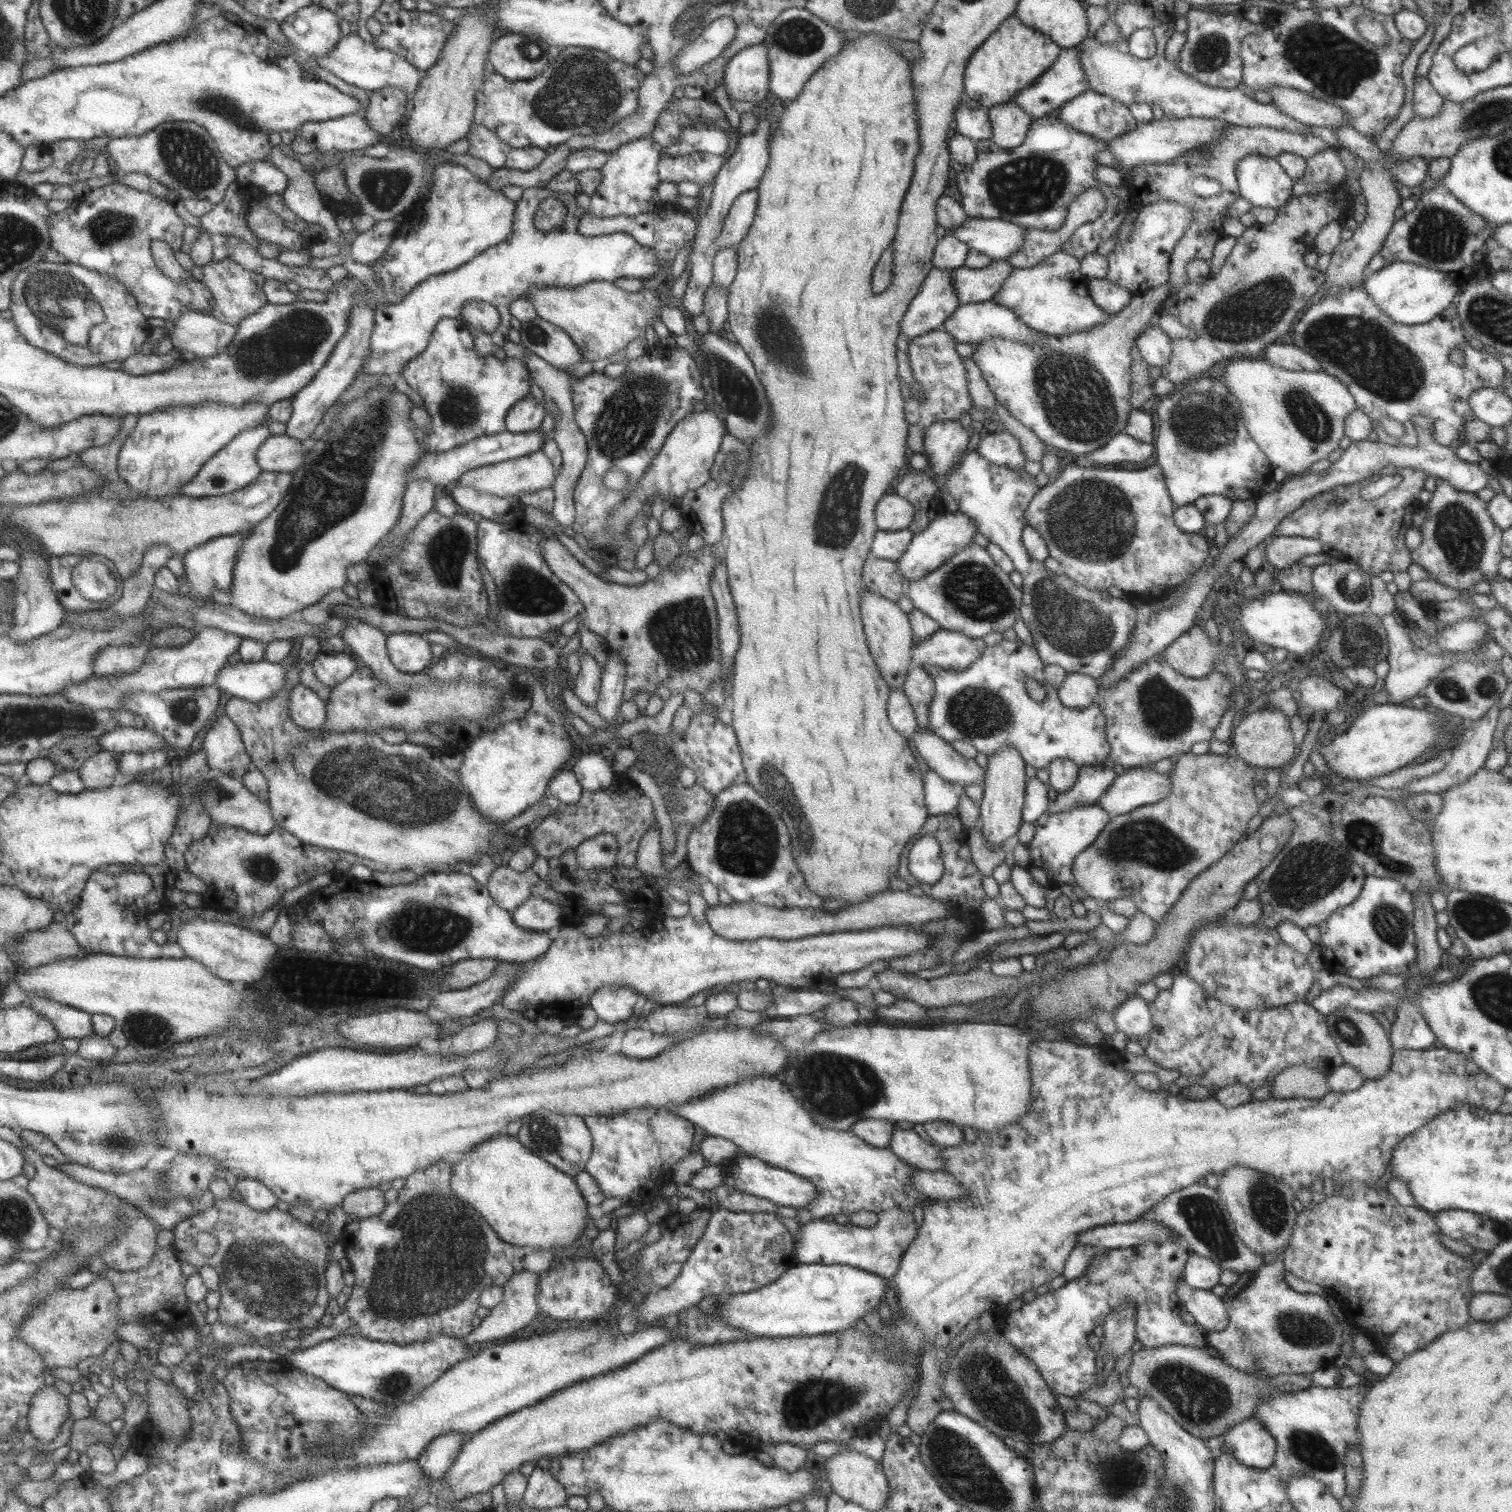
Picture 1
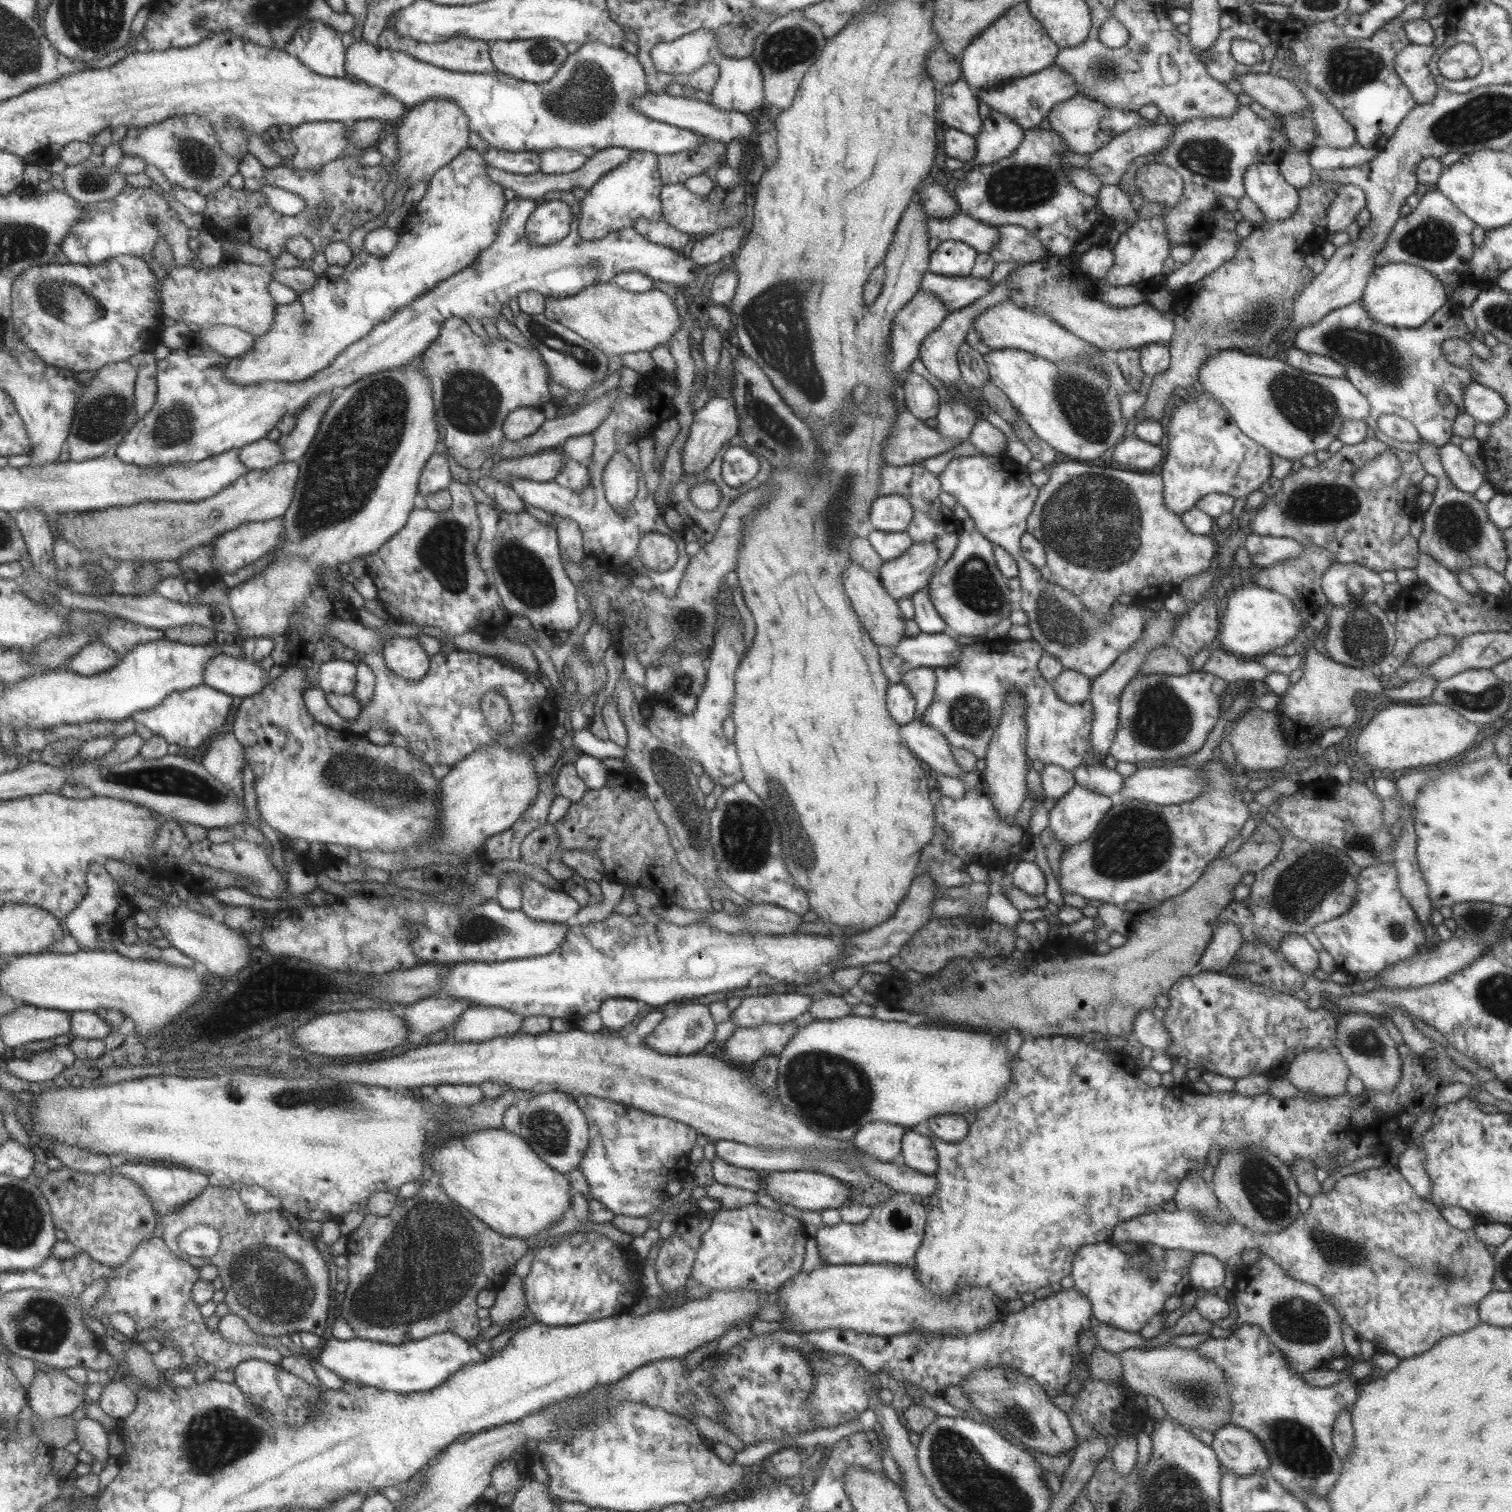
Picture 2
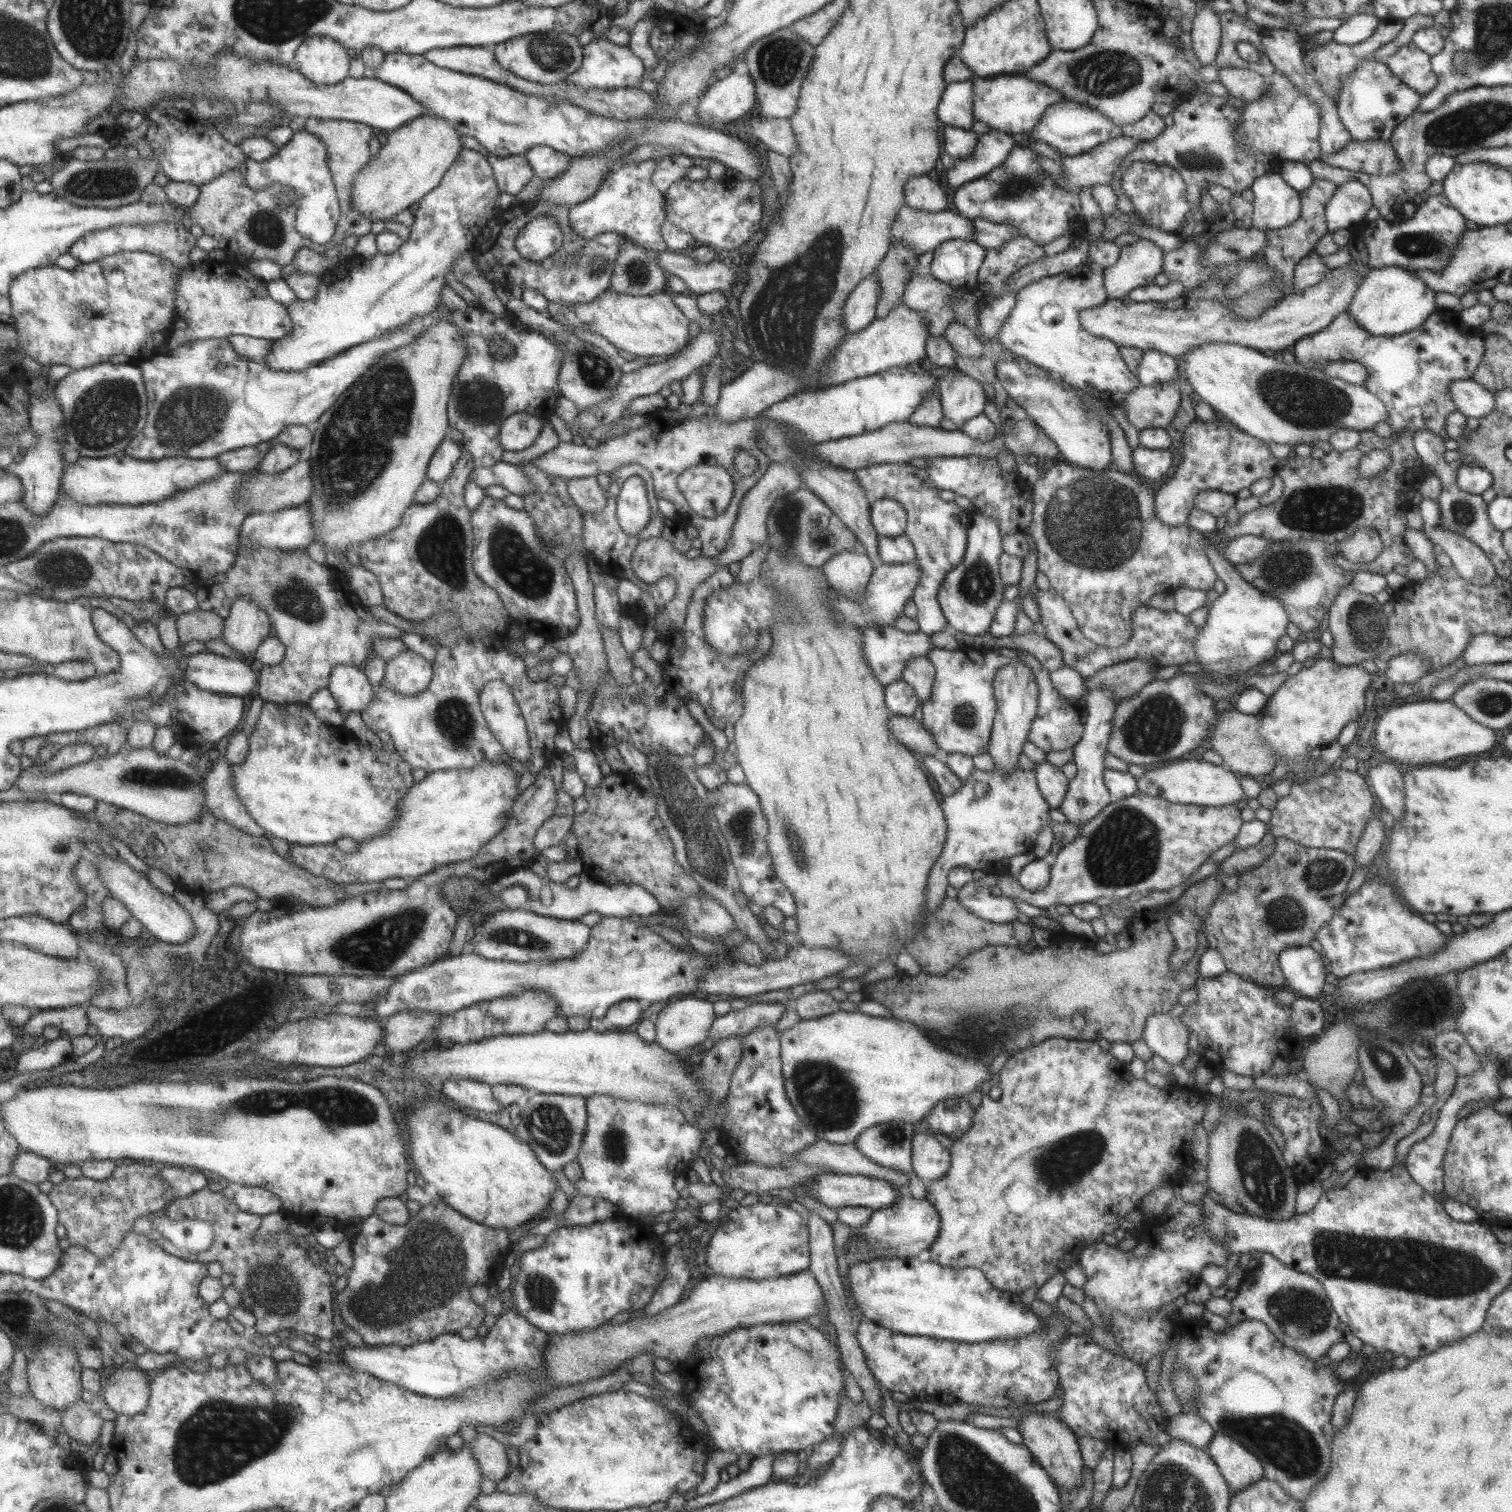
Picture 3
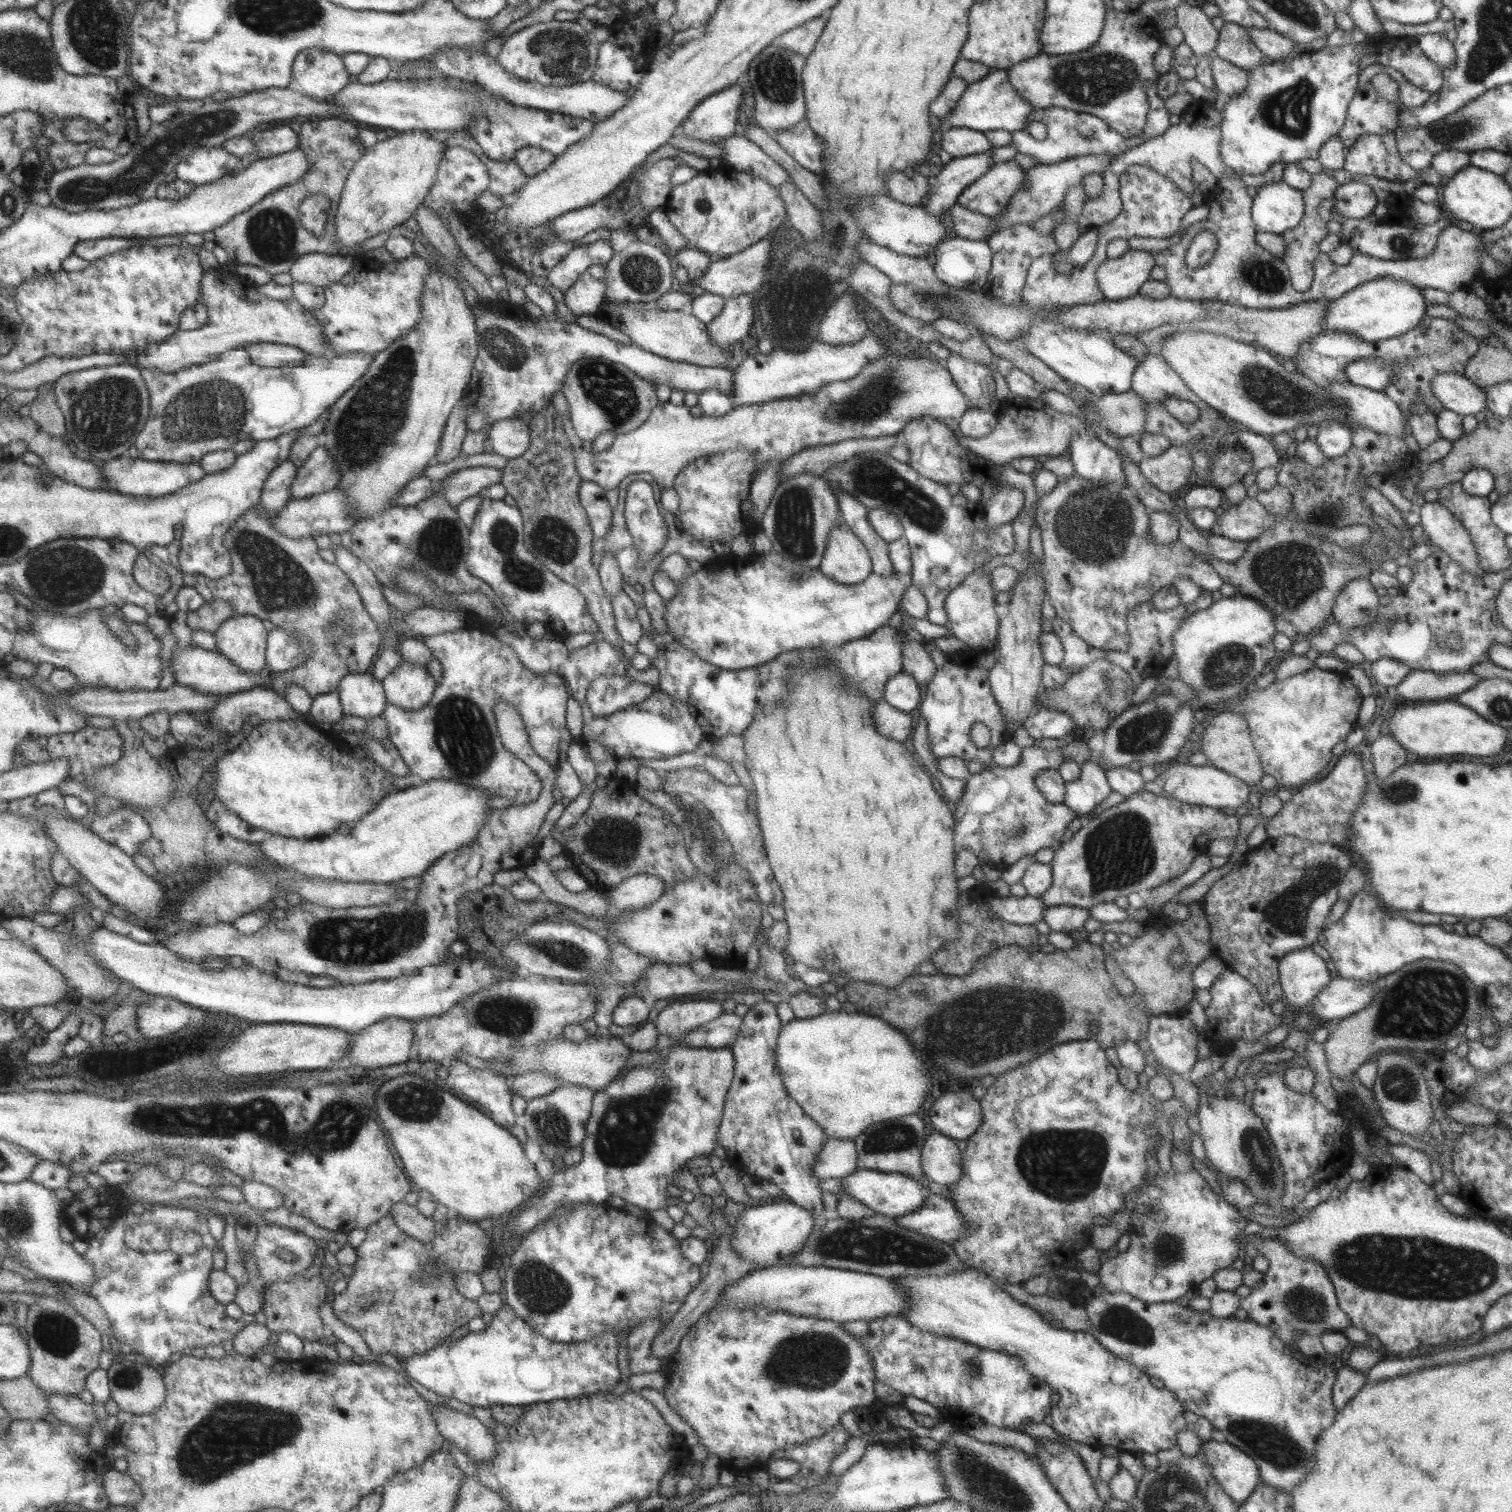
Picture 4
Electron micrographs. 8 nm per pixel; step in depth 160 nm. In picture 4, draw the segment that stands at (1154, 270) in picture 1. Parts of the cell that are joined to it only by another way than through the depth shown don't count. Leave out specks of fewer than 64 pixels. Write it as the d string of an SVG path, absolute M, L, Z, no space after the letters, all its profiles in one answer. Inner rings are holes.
M1127 249L1120 257L1106 258L1096 268L1098 289L1107 300L1121 300L1138 294L1138 288L1155 266L1154 251Z

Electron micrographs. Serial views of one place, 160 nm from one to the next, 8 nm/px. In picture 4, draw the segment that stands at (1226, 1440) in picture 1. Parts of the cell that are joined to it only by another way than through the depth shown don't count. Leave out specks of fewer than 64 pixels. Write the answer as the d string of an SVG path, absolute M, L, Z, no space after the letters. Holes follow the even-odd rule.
M1202 1441L1197 1454L1209 1466L1213 1480L1240 1505L1261 1481L1253 1458L1227 1441Z

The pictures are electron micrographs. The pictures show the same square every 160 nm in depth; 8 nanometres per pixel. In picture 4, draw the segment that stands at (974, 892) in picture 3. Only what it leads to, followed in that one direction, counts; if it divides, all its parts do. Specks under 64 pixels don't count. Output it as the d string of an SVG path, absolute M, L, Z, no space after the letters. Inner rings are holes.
M1007 896L1007 898L989 898L989 907L997 915L997 918L1018 925L1032 925L1043 918L1047 909L1041 905L1039 898L1033 896Z

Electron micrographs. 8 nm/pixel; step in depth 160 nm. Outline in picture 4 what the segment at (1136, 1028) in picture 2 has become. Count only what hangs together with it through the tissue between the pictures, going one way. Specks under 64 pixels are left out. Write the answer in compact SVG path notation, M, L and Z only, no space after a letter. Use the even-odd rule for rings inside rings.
M1162 1013L1149 1018L1144 1039L1149 1043L1149 1053L1163 1067L1187 1074L1196 1061L1198 1032L1187 1018Z

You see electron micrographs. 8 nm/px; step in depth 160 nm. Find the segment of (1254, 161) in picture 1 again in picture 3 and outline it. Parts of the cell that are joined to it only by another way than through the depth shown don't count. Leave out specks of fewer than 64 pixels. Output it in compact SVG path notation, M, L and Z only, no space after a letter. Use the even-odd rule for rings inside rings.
M1277 172L1255 177L1249 190L1253 193L1252 227L1261 231L1289 226L1299 218L1299 193Z

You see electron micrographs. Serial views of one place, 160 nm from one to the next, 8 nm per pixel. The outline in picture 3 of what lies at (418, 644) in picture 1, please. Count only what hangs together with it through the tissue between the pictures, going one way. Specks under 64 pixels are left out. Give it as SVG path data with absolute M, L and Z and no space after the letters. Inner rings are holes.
M410 649L388 660L385 682L405 696L423 692L432 678L431 663Z

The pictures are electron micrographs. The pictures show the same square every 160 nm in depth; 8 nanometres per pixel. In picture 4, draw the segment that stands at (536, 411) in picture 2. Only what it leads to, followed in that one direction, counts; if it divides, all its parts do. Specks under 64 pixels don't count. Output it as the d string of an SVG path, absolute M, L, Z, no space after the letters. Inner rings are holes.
M518 417L502 419L487 430L492 453L505 459L519 458L525 453L529 441L529 428Z

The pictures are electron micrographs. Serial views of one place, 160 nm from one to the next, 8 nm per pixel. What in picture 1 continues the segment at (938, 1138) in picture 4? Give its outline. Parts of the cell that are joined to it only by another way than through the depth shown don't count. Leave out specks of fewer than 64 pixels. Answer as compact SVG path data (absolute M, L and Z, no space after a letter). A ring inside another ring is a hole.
M893 1129L888 1150L901 1161L919 1170L944 1170L945 1164L939 1150L911 1129Z

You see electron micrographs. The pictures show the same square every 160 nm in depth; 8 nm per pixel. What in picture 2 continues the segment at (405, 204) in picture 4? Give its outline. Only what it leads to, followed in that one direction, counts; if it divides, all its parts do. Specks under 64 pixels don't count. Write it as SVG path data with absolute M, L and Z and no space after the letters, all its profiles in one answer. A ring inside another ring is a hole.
M435 97L410 107L402 120L402 125L395 132L398 134L400 142L400 155L398 162L391 163L393 169L402 178L398 184L403 186L403 183L407 183L406 190L408 190L417 180L424 178L431 180L432 174L437 169L443 168L467 149L469 147L468 136L471 131L468 129L467 115L456 102ZM407 176L409 179L404 179Z

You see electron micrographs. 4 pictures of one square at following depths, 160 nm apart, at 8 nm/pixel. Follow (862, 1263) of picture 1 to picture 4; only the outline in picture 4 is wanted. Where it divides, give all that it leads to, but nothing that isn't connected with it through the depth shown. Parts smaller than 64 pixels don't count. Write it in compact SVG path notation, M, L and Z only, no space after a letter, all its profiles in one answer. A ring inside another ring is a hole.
M931 1193L917 1210L898 1216L894 1221L906 1230L947 1243L970 1231L950 1198Z

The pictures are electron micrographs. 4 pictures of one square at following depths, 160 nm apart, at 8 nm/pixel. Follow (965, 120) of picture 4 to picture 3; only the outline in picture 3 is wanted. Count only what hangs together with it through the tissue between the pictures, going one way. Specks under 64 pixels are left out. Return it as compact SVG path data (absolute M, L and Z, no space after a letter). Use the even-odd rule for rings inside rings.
M1007 73L987 78L973 76L971 82L974 94L972 102L974 120L985 123L989 128L1011 134L1031 131L1045 109L1062 100L1055 89L1043 85L1042 82L1031 81L1021 74Z

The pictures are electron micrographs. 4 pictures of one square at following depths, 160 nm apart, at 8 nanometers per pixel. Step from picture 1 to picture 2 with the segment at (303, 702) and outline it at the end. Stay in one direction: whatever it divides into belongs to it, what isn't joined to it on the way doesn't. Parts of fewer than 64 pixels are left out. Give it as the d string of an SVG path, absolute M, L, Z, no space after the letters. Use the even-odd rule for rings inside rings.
M319 686L311 687L310 689L307 689L304 692L304 701L307 703L307 708L309 709L309 712L315 717L315 720L317 720L317 722L320 722L321 724L331 726L335 730L344 731L345 729L353 728L354 723L356 723L357 719L359 719L359 717L361 717L362 712L360 712L358 718L356 718L354 720L353 719L348 720L347 718L343 718L343 716L341 716L341 714L337 714L337 710L333 710L333 708L331 708L331 704L329 704L329 702L327 702L327 696L325 696L325 694L326 694L326 692Z

